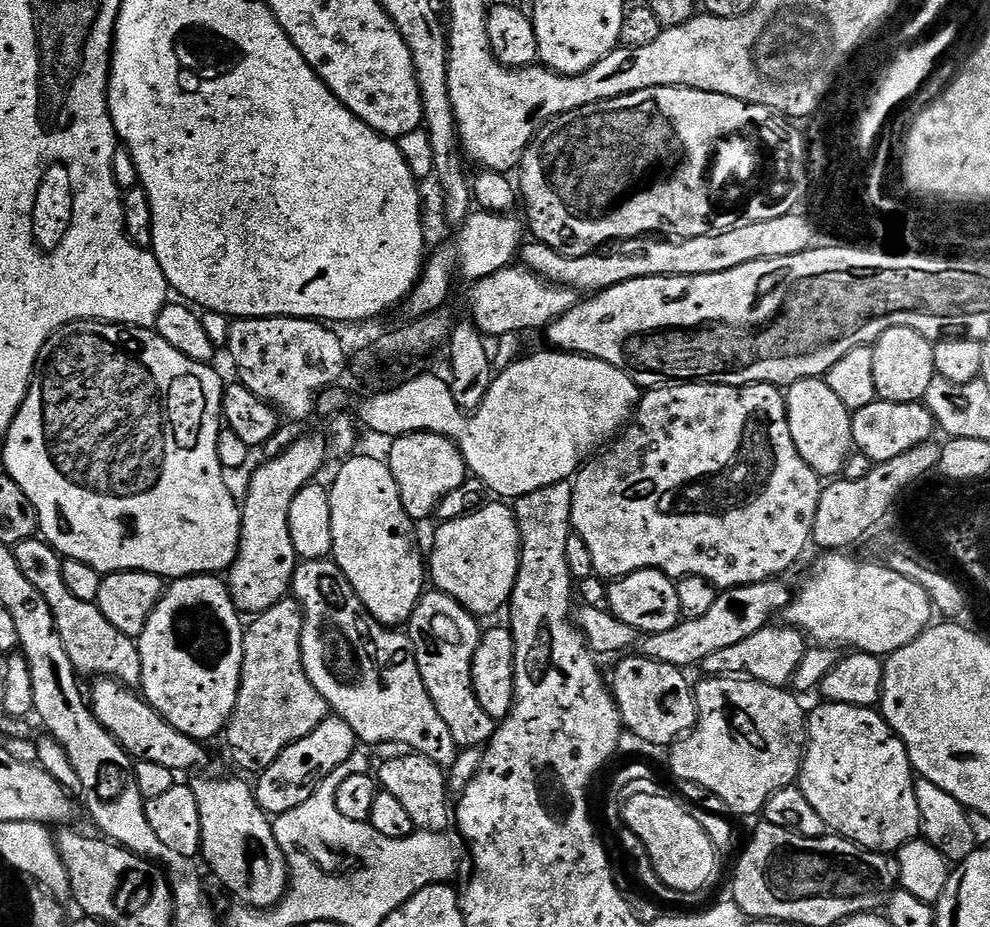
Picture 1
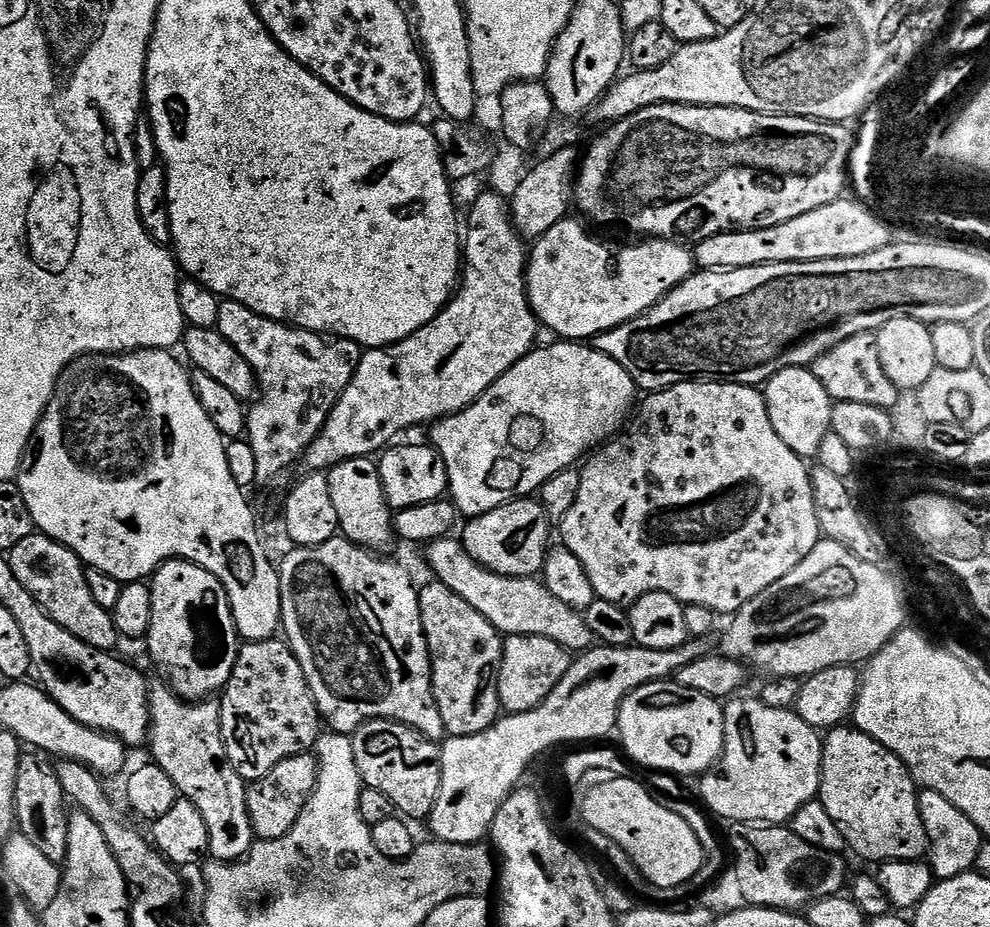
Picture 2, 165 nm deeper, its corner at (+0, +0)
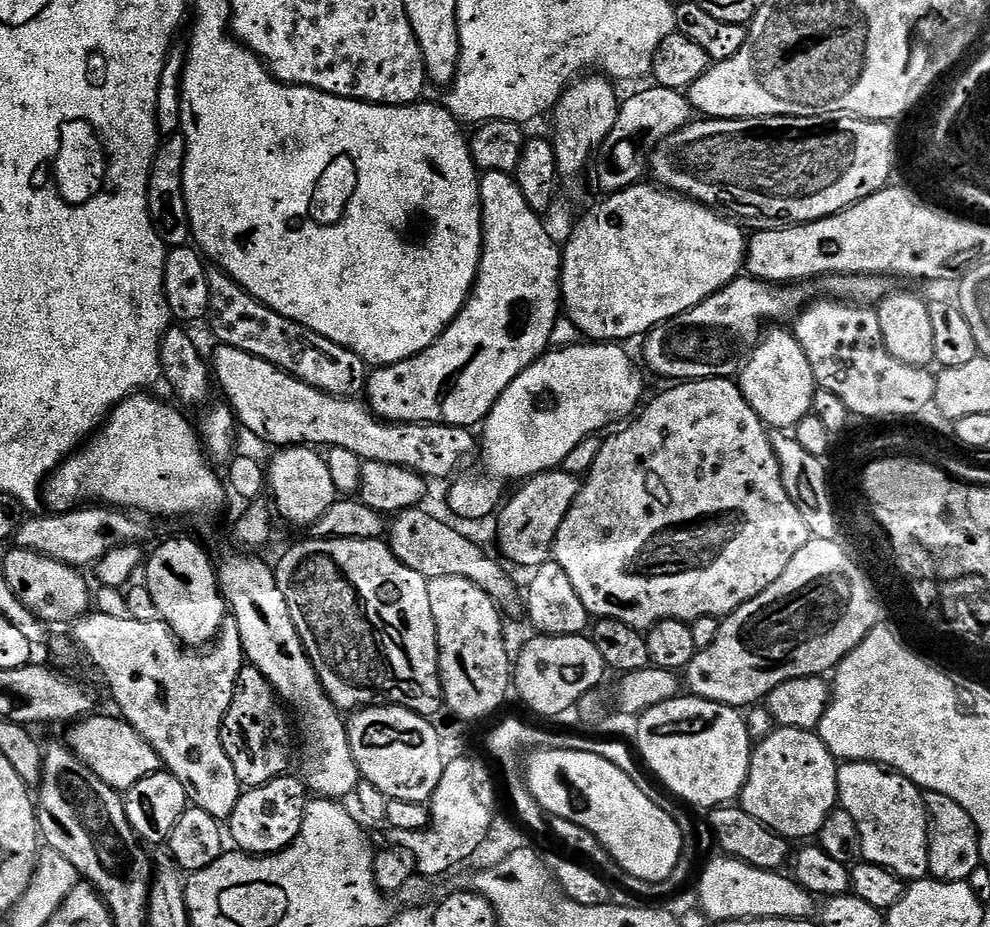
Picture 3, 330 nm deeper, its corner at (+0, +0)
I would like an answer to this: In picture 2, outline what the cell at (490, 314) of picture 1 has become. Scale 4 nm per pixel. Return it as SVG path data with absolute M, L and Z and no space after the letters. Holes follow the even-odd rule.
M565 218L550 226L531 245L528 253L528 301L532 313L545 329L557 332L564 342L588 342L638 318L646 310L661 300L670 290L691 276L694 271L694 252L691 247L672 238L644 238L632 242L629 248L611 248L600 240L595 240L579 219Z

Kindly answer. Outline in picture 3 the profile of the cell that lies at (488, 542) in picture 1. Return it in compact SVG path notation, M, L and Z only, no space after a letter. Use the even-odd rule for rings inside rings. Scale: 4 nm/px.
M563 470L540 472L531 480L523 481L517 487L520 489L513 494L512 501L499 509L498 545L518 567L535 570L553 559L552 547L556 541L558 526L562 526L570 506L580 493L580 485L581 481L577 477Z

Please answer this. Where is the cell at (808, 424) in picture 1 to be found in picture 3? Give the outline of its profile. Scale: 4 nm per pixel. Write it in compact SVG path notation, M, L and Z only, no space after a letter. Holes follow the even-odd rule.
M780 326L773 328L776 329L747 353L738 383L746 402L750 402L754 414L758 414L765 426L772 430L792 430L811 413L818 389L814 370L810 370L810 361L802 354L795 335L783 332Z

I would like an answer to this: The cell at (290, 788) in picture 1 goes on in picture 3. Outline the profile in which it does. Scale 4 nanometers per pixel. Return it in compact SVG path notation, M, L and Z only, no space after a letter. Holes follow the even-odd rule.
M299 775L276 776L257 788L241 791L234 810L226 821L226 832L237 849L250 856L269 856L289 848L302 830L304 811L310 803L310 793Z

